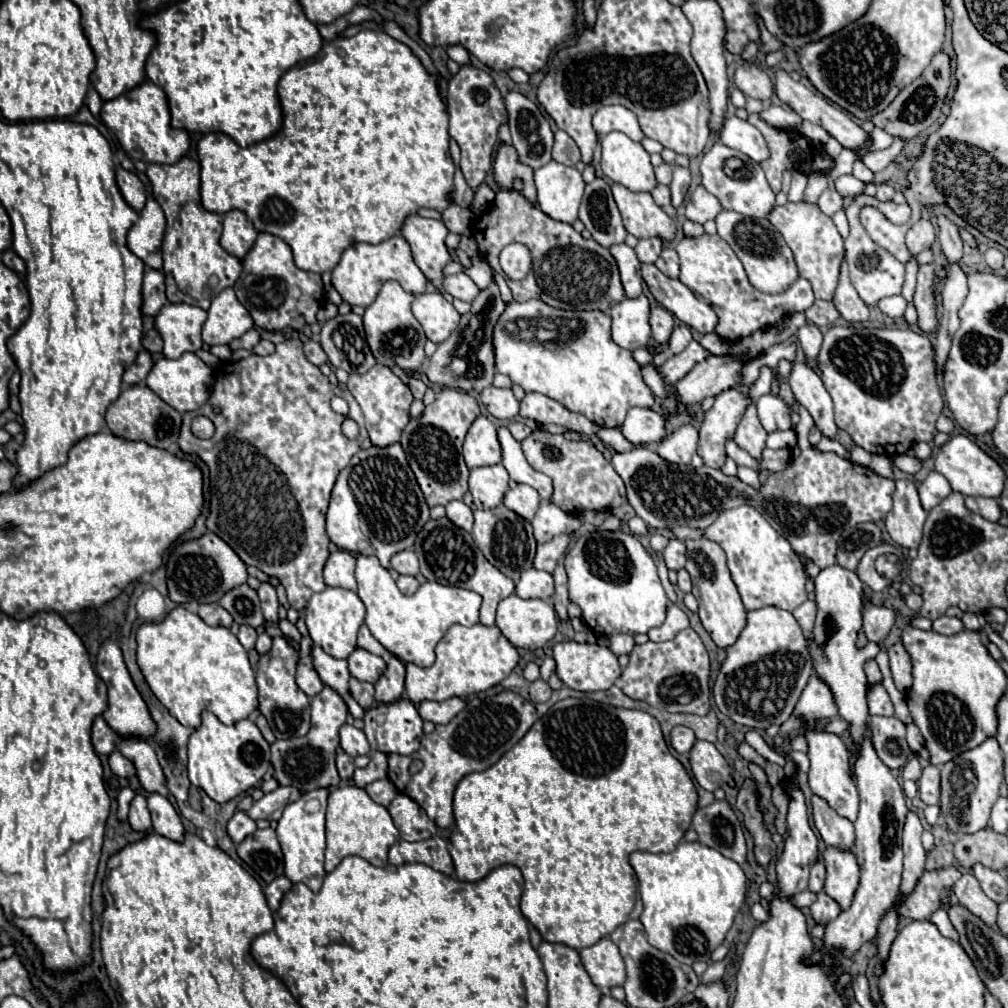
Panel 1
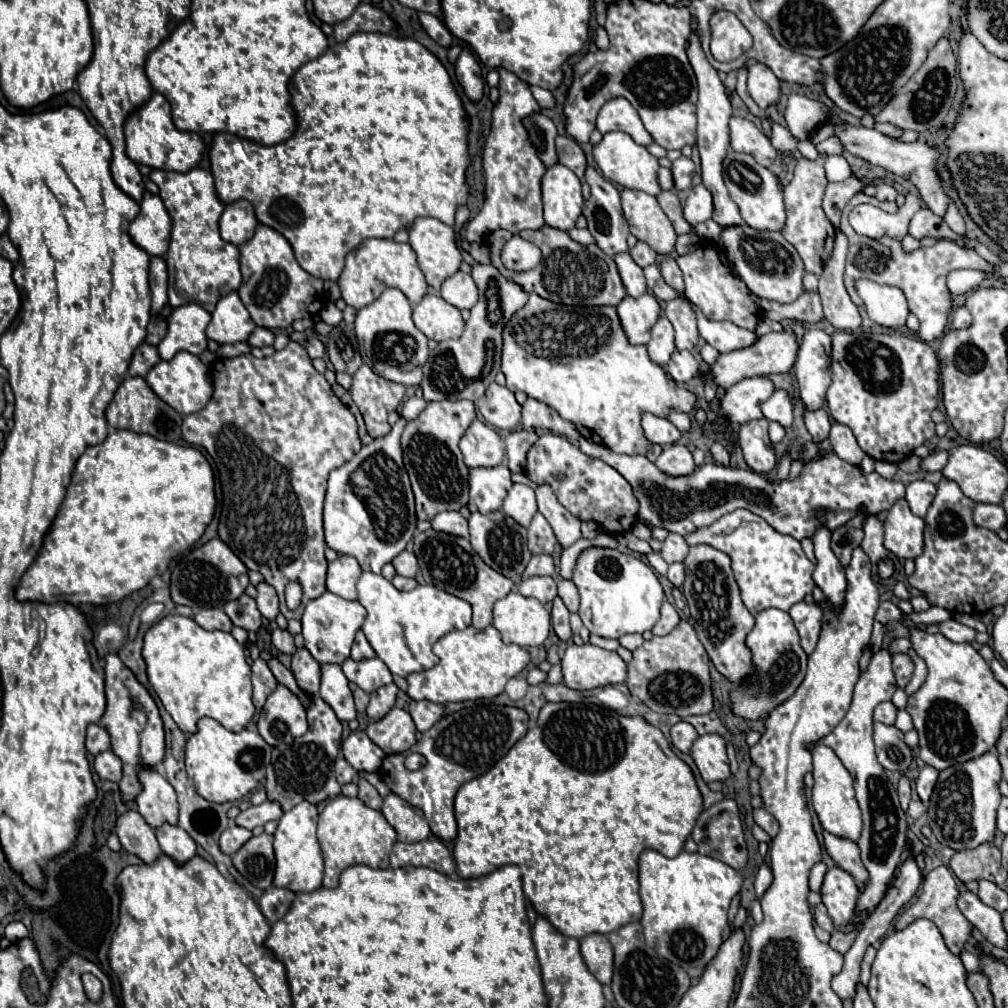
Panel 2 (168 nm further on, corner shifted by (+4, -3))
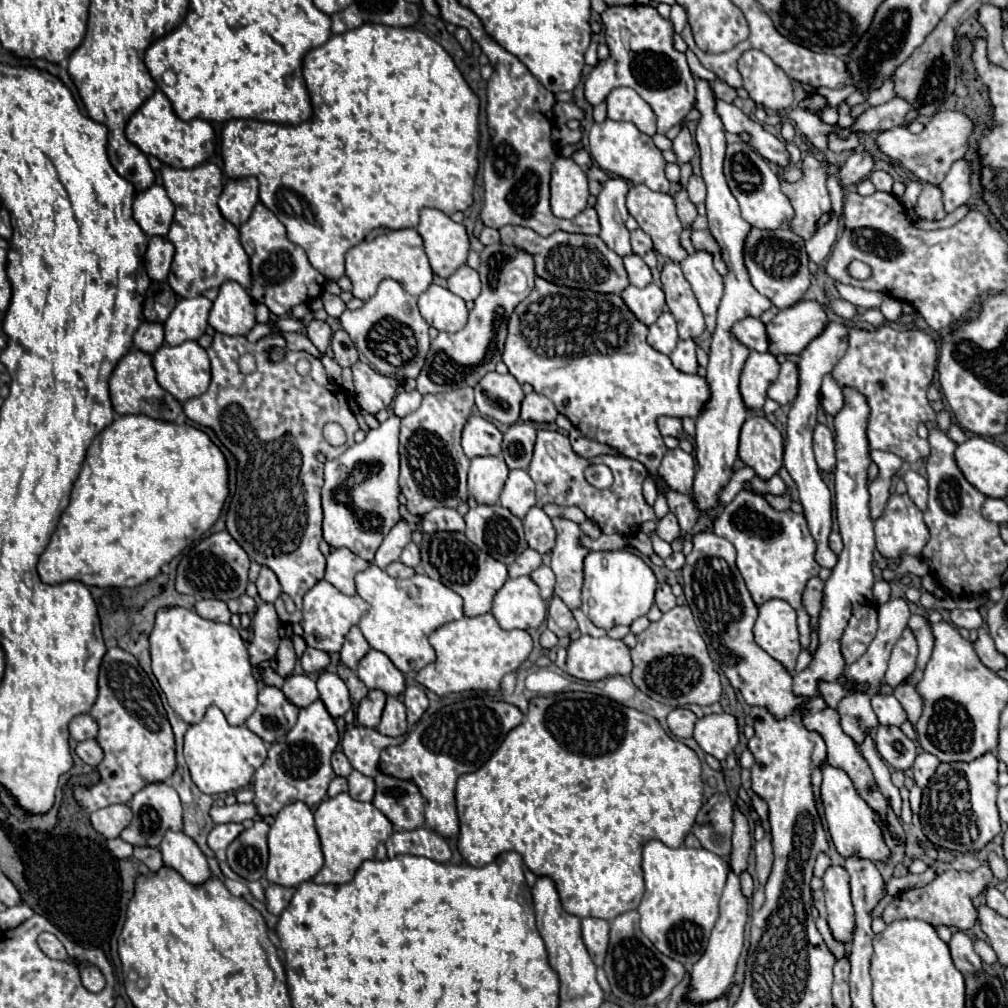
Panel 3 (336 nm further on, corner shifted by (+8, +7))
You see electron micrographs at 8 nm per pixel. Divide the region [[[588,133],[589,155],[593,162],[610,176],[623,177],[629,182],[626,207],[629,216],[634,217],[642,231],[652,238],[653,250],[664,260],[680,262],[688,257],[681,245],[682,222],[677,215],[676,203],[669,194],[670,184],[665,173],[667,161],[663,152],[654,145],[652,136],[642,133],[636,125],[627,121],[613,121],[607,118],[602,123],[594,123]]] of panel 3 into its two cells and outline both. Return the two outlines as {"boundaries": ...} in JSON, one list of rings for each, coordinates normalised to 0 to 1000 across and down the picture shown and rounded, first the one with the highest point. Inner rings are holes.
{"boundaries":[[[[604,117],[597,122],[590,121],[584,130],[584,154],[595,168],[605,175],[618,176],[626,185],[638,183],[647,189],[664,192],[666,181],[660,172],[662,160],[656,148],[649,144],[647,135],[637,132],[627,121]]],[[[641,184],[624,185],[621,193],[621,205],[624,214],[629,215],[637,229],[647,236],[648,248],[652,249],[653,255],[659,258],[675,260],[683,255],[681,247],[676,243],[677,220],[672,213],[671,201],[665,192],[647,189]]]]}

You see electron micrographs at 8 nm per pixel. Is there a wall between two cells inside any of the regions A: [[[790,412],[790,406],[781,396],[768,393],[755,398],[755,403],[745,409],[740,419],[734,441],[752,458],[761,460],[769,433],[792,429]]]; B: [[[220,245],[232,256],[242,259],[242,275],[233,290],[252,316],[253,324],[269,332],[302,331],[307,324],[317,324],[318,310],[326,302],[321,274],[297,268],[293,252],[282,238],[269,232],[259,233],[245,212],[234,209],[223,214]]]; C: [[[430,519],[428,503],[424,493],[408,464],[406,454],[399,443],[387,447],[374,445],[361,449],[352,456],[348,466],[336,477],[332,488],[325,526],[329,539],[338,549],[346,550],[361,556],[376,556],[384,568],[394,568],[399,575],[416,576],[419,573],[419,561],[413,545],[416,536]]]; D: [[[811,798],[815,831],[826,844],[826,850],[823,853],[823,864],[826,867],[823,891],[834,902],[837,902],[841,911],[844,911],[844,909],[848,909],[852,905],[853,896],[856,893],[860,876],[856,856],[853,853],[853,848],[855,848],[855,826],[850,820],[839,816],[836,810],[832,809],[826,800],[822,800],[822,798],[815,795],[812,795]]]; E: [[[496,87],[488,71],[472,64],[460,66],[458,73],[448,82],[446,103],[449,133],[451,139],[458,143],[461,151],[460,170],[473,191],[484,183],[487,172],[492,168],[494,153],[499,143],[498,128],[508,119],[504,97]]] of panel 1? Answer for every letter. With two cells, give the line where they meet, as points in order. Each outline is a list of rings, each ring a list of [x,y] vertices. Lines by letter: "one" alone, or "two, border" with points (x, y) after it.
A: two, border (755, 403), (759, 421), (763, 429), (769, 432)
B: two, border (258, 232), (251, 248), (243, 256), (243, 259)
C: two, border (412, 549), (406, 548), (398, 551), (390, 559), (391, 567)
D: two, border (826, 847), (831, 846), (852, 852)
E: one

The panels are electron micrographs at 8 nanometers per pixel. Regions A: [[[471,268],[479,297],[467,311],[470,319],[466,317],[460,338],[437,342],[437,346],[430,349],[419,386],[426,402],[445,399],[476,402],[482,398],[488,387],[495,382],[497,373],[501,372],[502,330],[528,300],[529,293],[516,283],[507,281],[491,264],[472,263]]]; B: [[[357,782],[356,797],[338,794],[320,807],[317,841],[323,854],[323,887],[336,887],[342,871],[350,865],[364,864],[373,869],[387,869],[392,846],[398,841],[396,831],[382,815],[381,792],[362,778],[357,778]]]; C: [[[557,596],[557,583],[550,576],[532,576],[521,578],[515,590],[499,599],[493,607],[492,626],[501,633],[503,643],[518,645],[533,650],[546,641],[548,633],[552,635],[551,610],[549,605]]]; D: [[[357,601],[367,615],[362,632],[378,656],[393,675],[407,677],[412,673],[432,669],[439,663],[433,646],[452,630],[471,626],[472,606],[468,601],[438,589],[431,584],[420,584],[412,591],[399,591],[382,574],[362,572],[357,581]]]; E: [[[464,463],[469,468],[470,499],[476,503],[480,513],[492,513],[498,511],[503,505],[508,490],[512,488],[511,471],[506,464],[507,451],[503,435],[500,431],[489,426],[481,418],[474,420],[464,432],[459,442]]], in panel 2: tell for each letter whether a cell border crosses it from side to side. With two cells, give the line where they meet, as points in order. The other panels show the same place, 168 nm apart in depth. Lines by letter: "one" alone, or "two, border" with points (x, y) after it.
A: one
B: two, border (357, 796), (372, 808), (380, 810)
C: two, border (515, 590), (524, 596), (537, 598), (548, 605)
D: one
E: two, border (505, 463), (487, 467), (469, 469)

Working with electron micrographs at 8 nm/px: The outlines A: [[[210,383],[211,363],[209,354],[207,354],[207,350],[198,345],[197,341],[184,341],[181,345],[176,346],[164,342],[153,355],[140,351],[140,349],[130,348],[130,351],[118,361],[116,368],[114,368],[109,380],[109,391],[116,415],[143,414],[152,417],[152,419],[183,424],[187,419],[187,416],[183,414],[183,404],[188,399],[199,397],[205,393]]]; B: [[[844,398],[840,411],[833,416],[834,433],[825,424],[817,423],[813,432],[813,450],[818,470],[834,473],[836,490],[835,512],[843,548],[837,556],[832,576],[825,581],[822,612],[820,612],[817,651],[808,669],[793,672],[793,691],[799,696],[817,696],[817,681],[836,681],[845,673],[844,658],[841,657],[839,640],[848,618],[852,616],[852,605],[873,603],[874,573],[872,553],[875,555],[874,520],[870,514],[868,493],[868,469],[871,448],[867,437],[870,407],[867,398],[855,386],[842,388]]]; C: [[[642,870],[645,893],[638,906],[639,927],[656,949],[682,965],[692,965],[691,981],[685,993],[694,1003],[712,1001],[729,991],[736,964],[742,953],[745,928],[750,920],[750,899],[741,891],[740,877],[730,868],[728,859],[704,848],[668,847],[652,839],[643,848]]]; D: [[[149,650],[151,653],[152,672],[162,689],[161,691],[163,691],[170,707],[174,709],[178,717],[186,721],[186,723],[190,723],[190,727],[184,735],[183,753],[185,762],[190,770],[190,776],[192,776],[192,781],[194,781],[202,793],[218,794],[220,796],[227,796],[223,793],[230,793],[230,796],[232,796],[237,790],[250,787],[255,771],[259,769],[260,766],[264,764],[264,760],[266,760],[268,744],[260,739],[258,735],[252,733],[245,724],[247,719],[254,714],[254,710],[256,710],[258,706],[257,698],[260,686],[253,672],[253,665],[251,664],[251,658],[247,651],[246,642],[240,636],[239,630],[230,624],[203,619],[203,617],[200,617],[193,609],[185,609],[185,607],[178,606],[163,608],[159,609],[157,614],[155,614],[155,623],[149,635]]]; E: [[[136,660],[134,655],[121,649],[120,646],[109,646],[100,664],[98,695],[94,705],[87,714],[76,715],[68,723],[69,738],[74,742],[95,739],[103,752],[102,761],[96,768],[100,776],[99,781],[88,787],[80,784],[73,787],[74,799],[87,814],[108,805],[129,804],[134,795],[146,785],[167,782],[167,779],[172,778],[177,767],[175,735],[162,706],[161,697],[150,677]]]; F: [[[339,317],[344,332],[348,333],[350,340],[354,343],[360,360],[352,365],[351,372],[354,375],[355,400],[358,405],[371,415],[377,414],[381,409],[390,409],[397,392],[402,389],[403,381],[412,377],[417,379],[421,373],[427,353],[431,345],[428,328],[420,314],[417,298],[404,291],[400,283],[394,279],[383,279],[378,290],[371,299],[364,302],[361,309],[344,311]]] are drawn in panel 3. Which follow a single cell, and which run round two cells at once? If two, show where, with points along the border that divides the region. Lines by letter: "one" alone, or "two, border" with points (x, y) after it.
A: two, border (153, 355), (151, 359), (157, 382), (183, 403)
B: two, border (835, 437), (833, 439), (835, 467)
C: two, border (729, 867), (718, 901), (717, 919), (713, 924), (703, 953), (692, 965)
D: two, border (244, 724), (230, 724), (221, 710), (217, 706), (211, 705), (199, 721), (190, 726)
E: two, border (87, 713), (96, 723), (95, 738)
F: two, border (361, 358), (378, 372), (395, 378), (401, 384)

